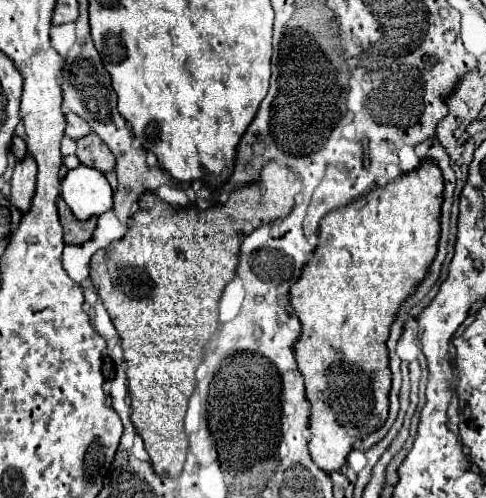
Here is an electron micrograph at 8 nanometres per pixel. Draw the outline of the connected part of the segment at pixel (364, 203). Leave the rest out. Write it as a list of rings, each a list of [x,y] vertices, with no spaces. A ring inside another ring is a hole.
[[[427,159],[421,161],[415,171],[403,173],[383,187],[377,185],[363,197],[329,211],[319,223],[319,245],[313,251],[313,259],[303,267],[301,277],[289,289],[291,305],[301,321],[295,359],[311,403],[309,451],[311,459],[325,473],[339,471],[353,449],[355,439],[367,437],[387,419],[391,371],[385,341],[397,309],[425,277],[425,271],[437,253],[441,203],[443,175],[435,161]]]

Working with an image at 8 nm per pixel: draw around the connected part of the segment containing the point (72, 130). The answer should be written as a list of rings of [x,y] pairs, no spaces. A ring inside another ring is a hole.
[[[67,113],[65,119],[67,119],[67,127],[65,127],[65,135],[67,135],[67,137],[79,139],[79,137],[85,137],[85,135],[91,133],[87,121],[79,119],[75,113]]]

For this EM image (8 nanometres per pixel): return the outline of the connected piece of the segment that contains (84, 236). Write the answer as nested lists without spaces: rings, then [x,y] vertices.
[[[59,197],[57,199],[57,207],[59,207],[59,219],[61,219],[61,225],[63,225],[63,231],[65,231],[65,243],[73,243],[73,245],[81,245],[85,241],[91,239],[91,231],[95,229],[95,223],[97,219],[91,217],[87,221],[79,221],[71,209],[67,209],[67,203]]]

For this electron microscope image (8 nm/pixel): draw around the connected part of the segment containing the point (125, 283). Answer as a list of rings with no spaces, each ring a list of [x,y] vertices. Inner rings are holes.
[[[269,161],[261,169],[259,181],[235,189],[227,203],[213,205],[209,209],[199,209],[195,205],[177,209],[159,199],[153,191],[145,191],[139,199],[139,209],[131,215],[127,233],[119,241],[111,243],[105,251],[97,251],[91,257],[89,277],[121,337],[127,363],[127,389],[131,397],[131,423],[141,435],[157,475],[179,477],[183,469],[189,445],[183,427],[187,399],[195,389],[195,371],[203,361],[205,345],[219,329],[219,297],[235,275],[241,237],[249,235],[263,223],[285,217],[291,211],[299,191],[301,181],[297,175],[275,161]]]

